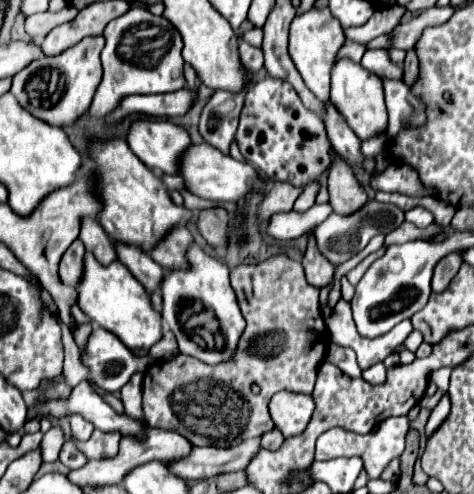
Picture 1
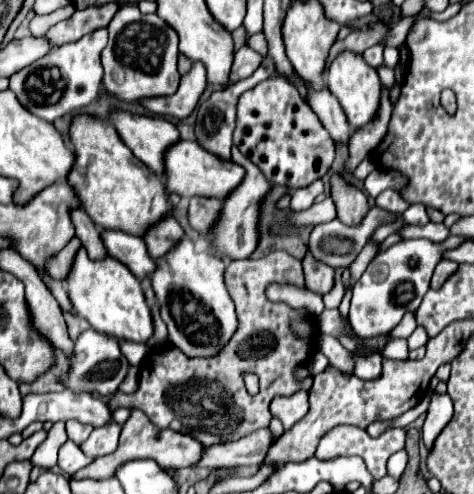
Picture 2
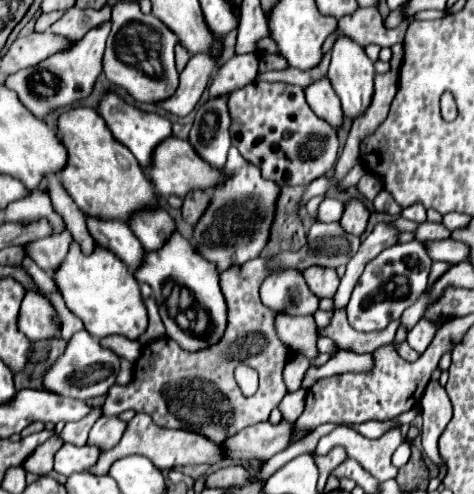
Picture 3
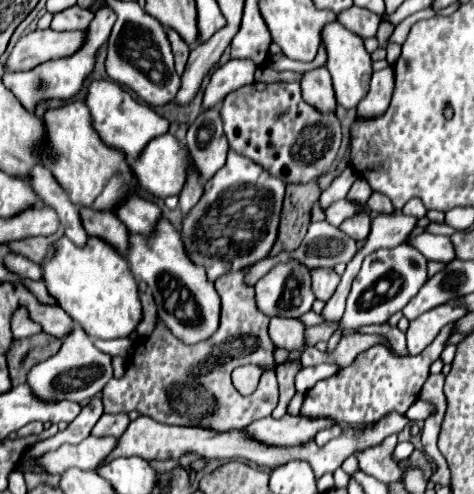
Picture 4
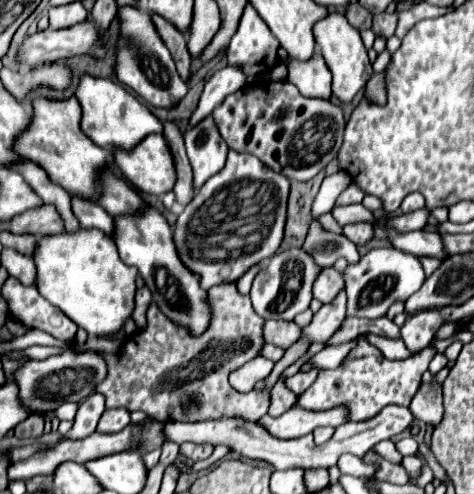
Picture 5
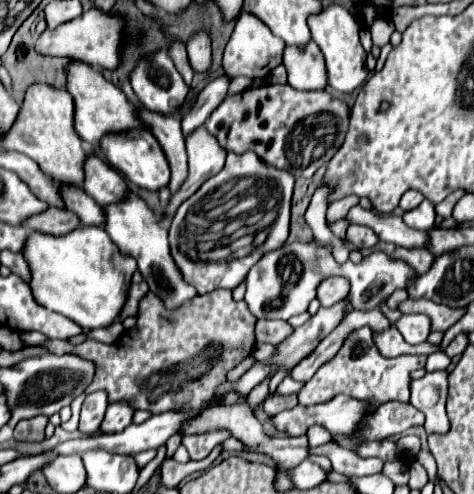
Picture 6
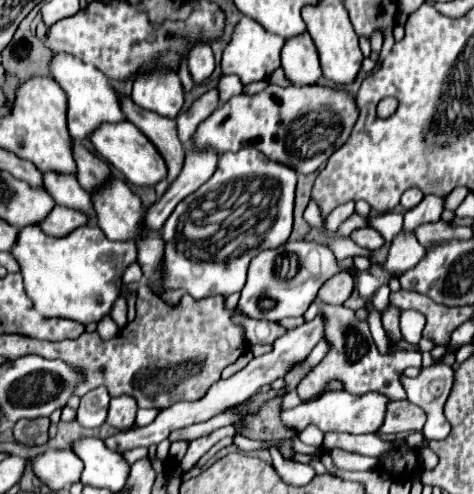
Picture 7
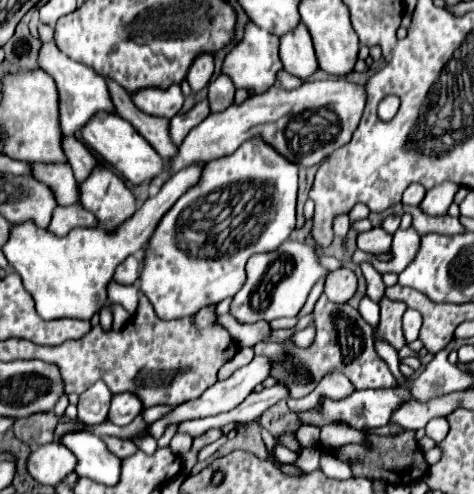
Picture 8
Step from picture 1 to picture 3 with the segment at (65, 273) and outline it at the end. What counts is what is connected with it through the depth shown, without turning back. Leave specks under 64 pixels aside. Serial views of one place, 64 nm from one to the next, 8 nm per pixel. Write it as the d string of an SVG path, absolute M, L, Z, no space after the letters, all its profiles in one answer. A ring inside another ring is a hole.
M62 232L60 236L48 236L48 238L34 240L32 244L26 244L24 250L28 252L30 258L34 258L34 262L42 270L54 274L54 270L64 262L72 242L74 242L72 234L70 232Z

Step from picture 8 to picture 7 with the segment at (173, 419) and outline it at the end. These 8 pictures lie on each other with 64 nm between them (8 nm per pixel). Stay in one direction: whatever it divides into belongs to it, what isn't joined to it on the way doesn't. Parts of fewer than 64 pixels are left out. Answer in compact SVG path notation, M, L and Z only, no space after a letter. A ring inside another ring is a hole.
M318 314L314 320L294 328L294 330L288 330L284 336L280 336L276 342L274 342L274 348L272 352L260 356L260 358L254 358L246 368L242 368L238 374L234 374L232 378L228 380L218 380L204 398L196 400L196 402L178 402L166 410L160 410L158 416L154 418L152 424L148 426L134 426L130 430L124 430L124 432L116 432L114 436L106 438L104 444L108 448L112 448L114 452L120 452L124 454L126 450L134 450L134 448L148 448L148 446L156 446L160 444L162 440L166 440L170 436L170 432L174 430L180 430L180 428L186 428L186 426L192 426L196 422L204 422L204 420L210 420L212 416L224 412L226 408L232 408L244 400L248 400L252 394L256 394L262 386L274 382L276 378L284 378L298 362L306 360L306 356L312 352L312 348L324 338L324 330L326 330L326 320L322 314Z

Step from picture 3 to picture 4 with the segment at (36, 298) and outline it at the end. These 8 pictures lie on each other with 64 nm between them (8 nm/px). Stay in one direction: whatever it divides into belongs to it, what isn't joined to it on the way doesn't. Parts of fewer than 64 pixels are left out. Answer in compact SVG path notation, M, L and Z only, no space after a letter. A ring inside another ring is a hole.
M18 308L12 316L12 334L14 338L30 338L42 332L42 326L38 326L38 322L34 322L28 314L26 308Z

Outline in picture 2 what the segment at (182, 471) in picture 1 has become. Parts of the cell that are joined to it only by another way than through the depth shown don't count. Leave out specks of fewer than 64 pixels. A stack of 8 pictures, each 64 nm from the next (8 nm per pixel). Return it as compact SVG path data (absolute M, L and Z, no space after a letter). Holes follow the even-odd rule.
M268 428L260 432L252 432L252 436L244 436L236 442L204 448L194 468L206 468L208 472L214 472L220 468L256 466L260 464L260 460L264 460L264 452L268 452L270 444L272 444L272 438Z

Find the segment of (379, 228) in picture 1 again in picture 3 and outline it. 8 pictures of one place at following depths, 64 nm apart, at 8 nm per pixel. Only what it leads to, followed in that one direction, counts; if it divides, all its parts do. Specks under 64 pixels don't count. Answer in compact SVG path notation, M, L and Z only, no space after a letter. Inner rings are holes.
M316 222L310 228L308 242L300 252L282 252L274 256L274 266L294 266L298 270L304 270L308 266L326 266L326 268L338 268L346 266L350 258L358 252L362 240L360 236L354 236L350 232L344 232L344 228L338 222Z

